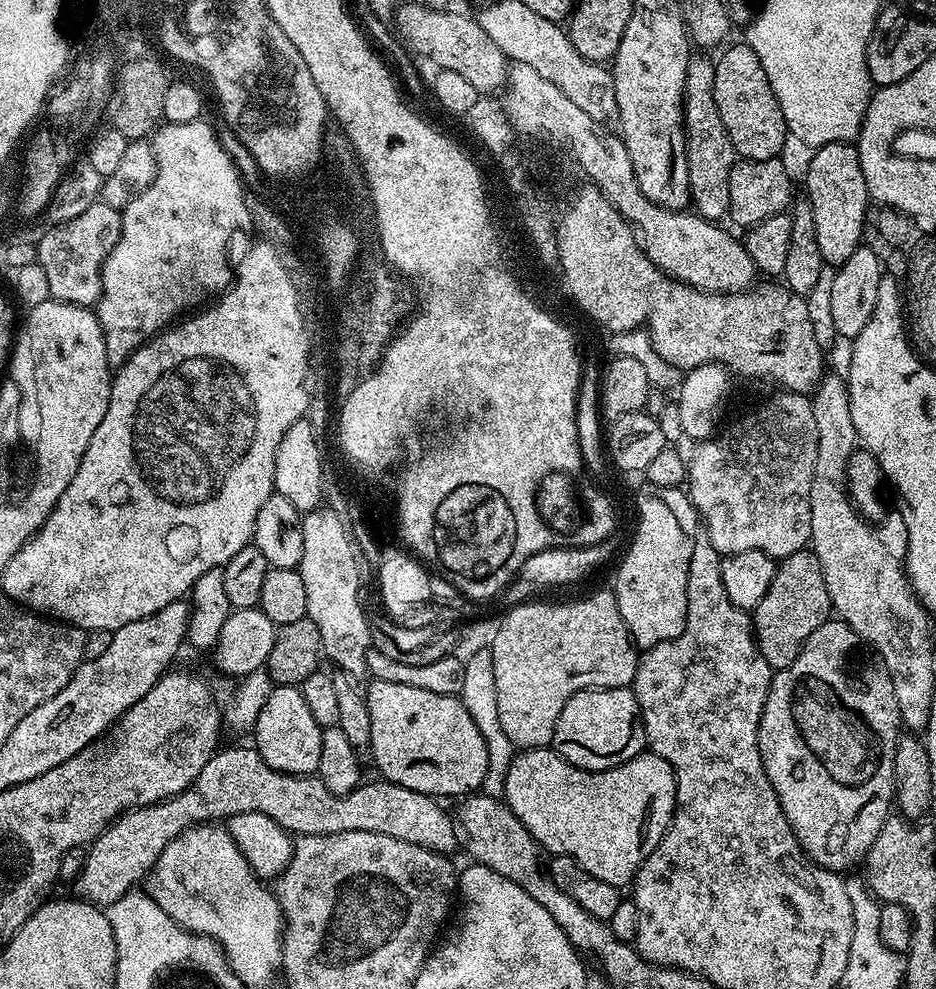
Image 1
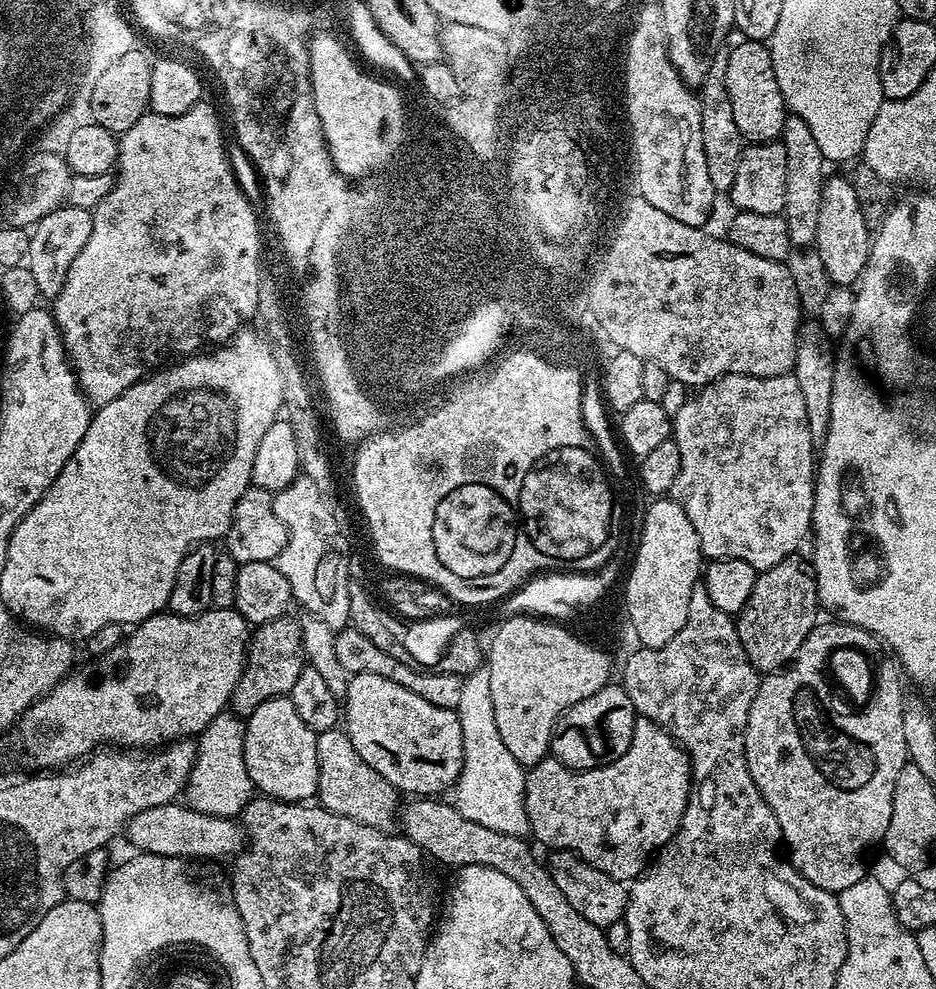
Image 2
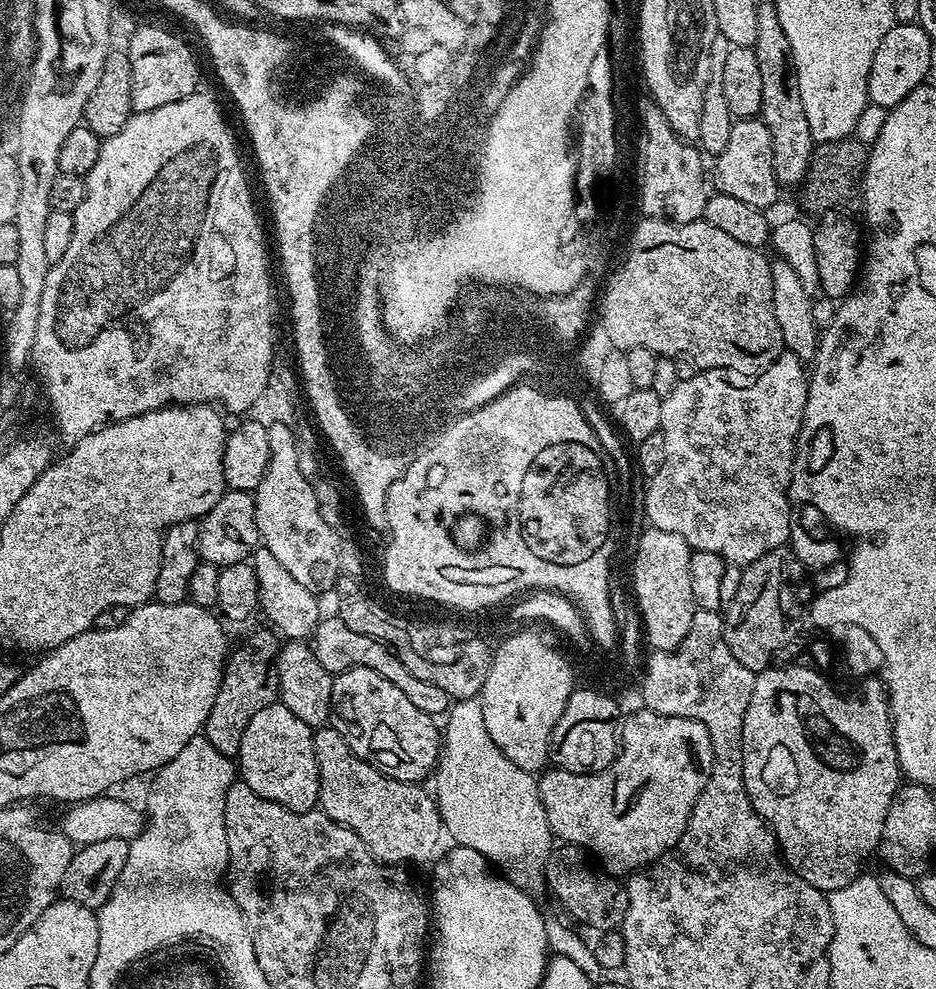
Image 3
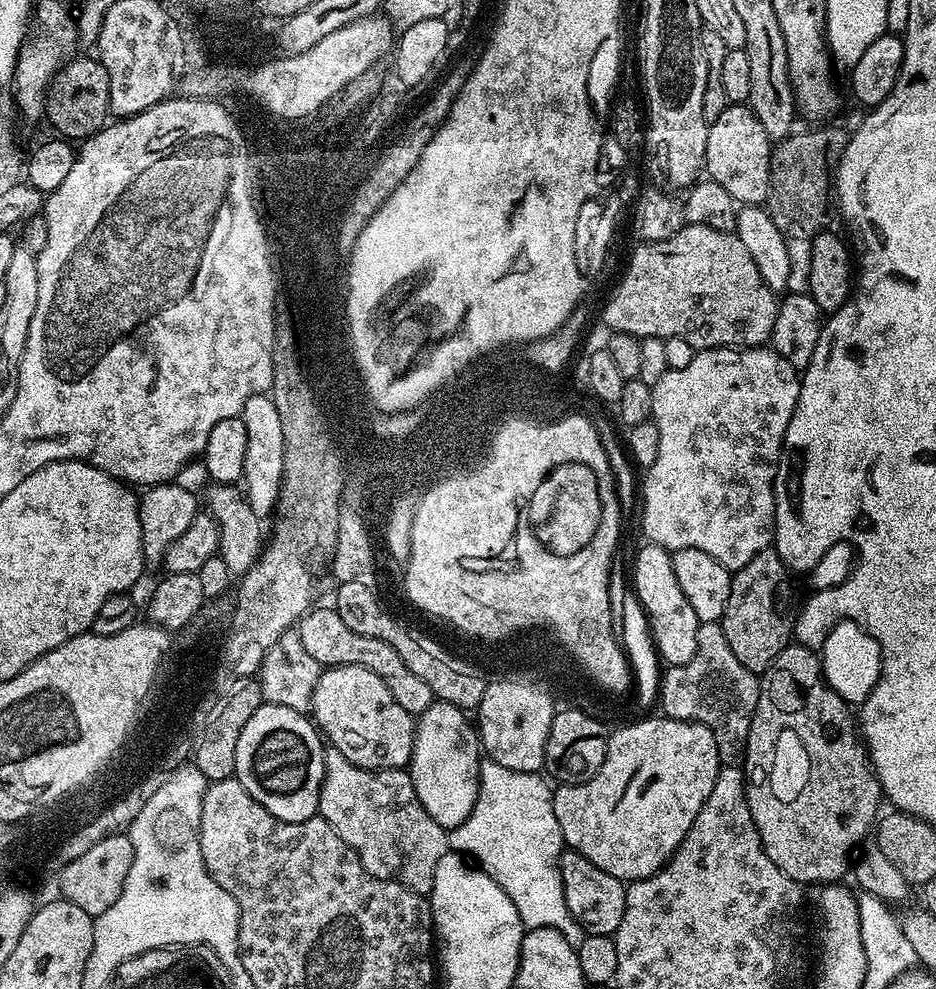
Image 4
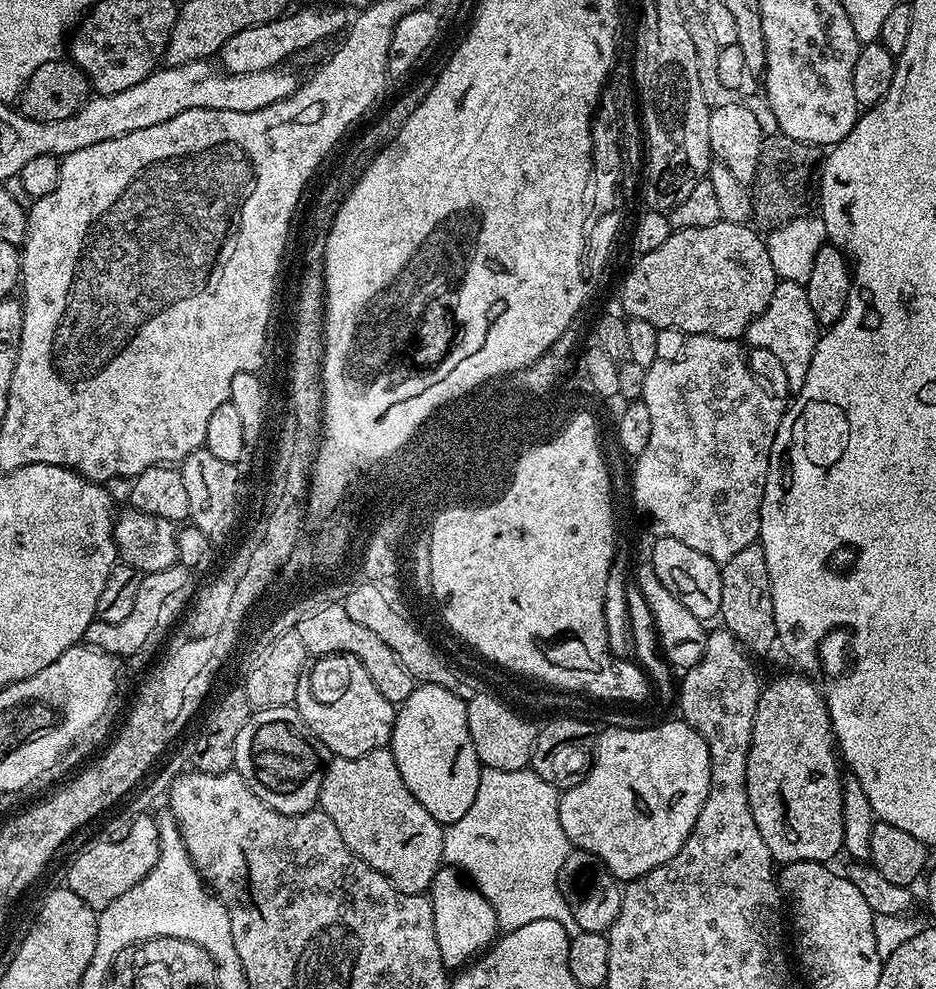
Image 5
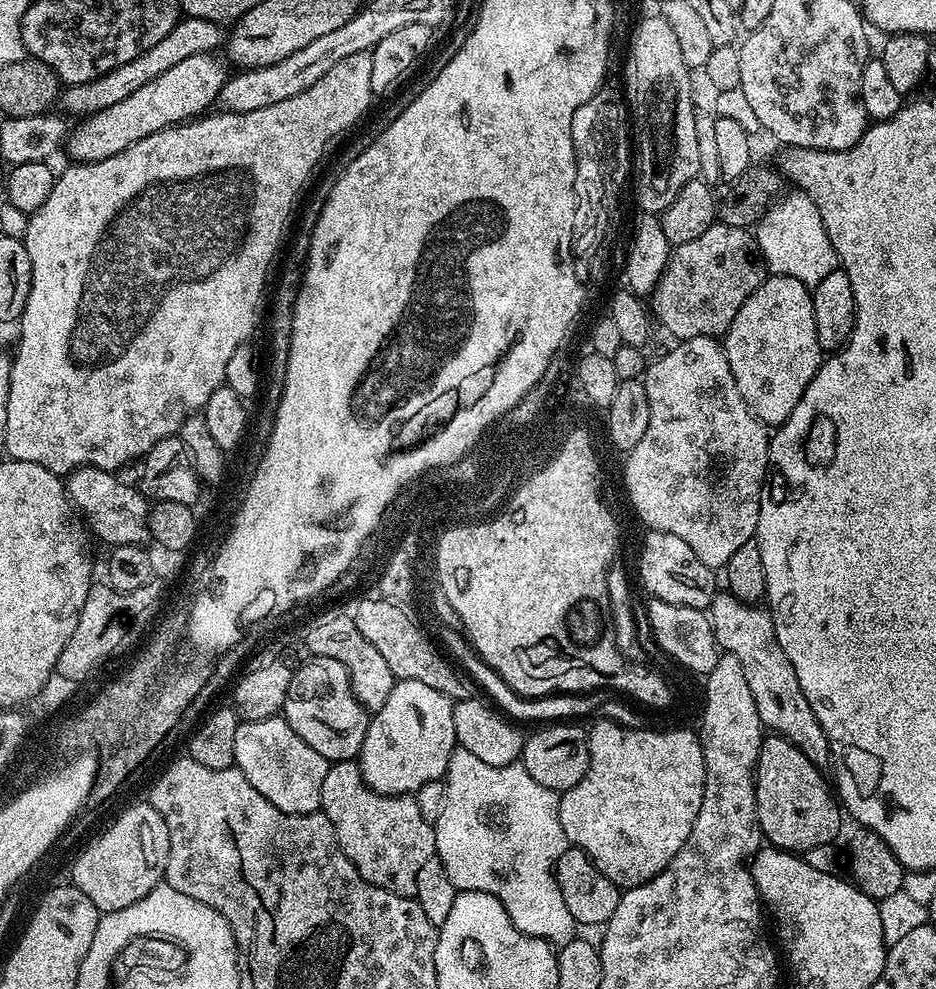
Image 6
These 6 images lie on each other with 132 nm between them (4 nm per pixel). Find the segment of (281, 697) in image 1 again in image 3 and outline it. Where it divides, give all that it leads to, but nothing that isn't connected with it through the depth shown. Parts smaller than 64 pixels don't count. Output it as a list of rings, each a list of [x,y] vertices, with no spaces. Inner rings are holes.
[[[279,702],[266,706],[250,718],[238,757],[238,772],[244,783],[262,798],[278,802],[292,812],[310,812],[320,799],[320,767],[314,758],[313,728],[290,714]]]

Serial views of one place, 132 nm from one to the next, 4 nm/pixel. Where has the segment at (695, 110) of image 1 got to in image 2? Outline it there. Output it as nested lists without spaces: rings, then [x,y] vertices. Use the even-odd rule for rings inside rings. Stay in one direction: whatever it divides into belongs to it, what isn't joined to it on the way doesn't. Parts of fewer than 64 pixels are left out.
[[[722,46],[714,50],[710,70],[698,88],[700,113],[702,114],[702,150],[706,150],[706,170],[717,193],[726,194],[734,186],[734,174],[738,174],[738,158],[743,154],[746,141],[734,122],[734,109],[730,106],[730,94],[726,94],[726,62],[729,49]]]

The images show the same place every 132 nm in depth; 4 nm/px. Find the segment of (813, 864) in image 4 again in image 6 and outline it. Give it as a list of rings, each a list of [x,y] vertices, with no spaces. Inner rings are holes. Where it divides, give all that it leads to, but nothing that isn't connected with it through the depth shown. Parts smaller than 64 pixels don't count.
[[[775,734],[765,735],[760,753],[758,754],[758,762],[756,763],[756,813],[758,814],[758,822],[760,823],[760,835],[773,848],[782,848],[785,852],[794,852],[803,854],[806,850],[810,850],[814,846],[822,846],[823,844],[833,843],[840,832],[840,812],[842,816],[842,808],[838,803],[837,797],[834,795],[833,789],[824,781],[825,773],[814,766],[814,762],[810,762],[810,758],[806,758],[806,754],[802,754],[802,750],[798,746],[794,746],[784,736]]]

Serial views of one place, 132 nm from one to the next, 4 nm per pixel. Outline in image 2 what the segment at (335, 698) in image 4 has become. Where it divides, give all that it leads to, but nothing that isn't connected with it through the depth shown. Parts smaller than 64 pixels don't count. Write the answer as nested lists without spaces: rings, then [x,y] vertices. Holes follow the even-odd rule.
[[[358,674],[348,681],[348,689],[342,698],[342,728],[348,733],[354,750],[362,754],[362,762],[370,762],[386,782],[396,787],[397,792],[412,798],[436,798],[455,785],[460,776],[464,751],[462,750],[462,728],[454,708],[430,706],[426,698],[418,698],[414,690],[381,678],[379,674]]]

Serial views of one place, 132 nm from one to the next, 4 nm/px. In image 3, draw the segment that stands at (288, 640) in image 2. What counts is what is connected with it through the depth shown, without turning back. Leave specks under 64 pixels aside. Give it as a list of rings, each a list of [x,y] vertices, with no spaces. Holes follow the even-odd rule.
[[[263,626],[257,632],[252,632],[240,645],[231,649],[224,665],[224,677],[218,690],[218,698],[214,698],[214,706],[210,706],[210,714],[204,723],[202,735],[208,739],[222,754],[233,758],[239,757],[242,746],[242,734],[246,734],[246,726],[250,726],[250,718],[258,714],[266,706],[277,703],[280,691],[276,681],[276,655],[280,653],[281,637],[271,627]]]

